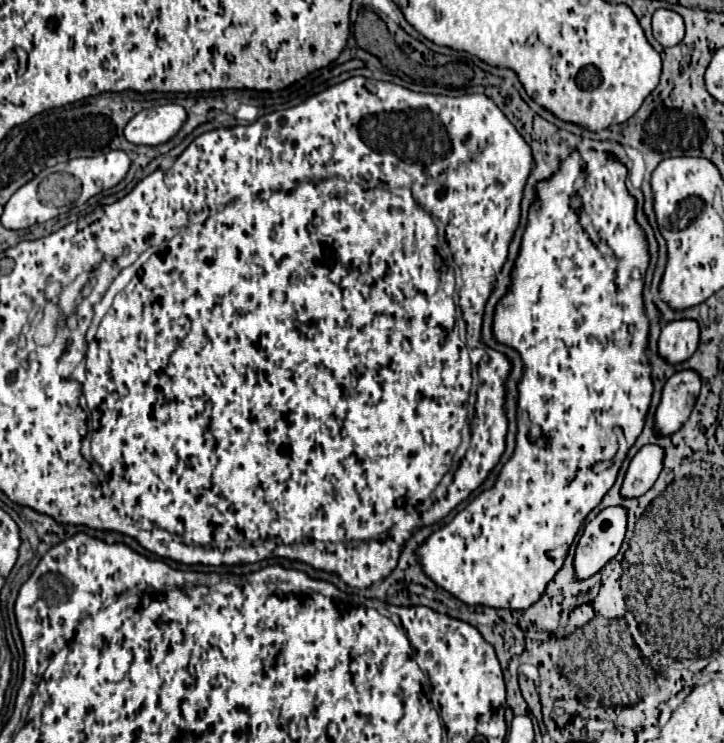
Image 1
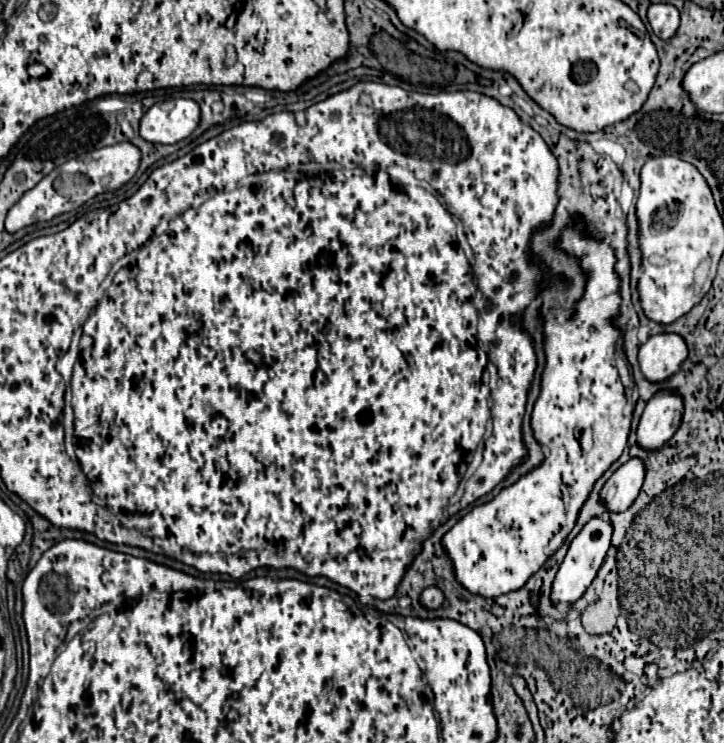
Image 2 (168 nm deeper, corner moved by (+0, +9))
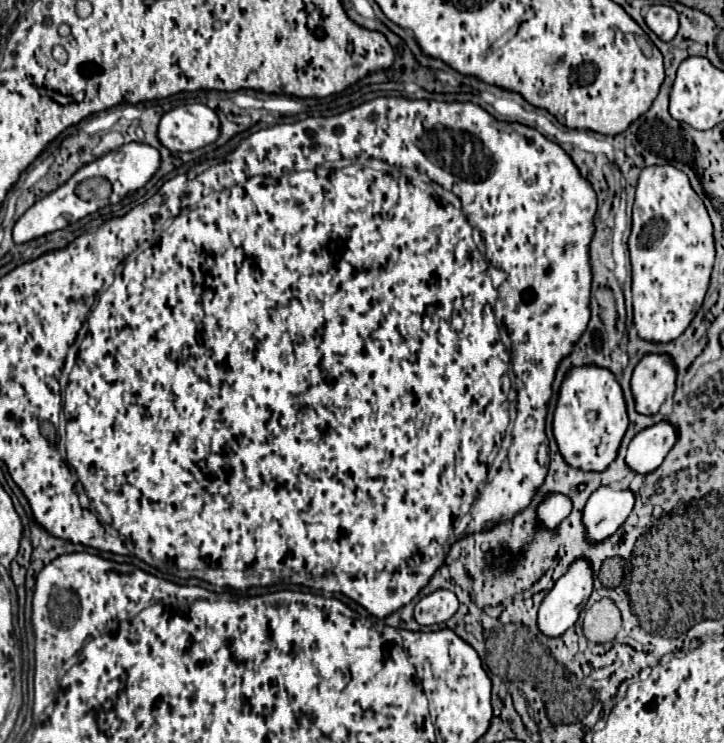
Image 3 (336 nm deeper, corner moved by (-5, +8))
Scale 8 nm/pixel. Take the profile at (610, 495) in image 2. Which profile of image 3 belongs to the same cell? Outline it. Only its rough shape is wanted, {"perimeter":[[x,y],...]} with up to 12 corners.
{"perimeter":[[595,490],[583,508],[585,540],[613,536],[629,516],[629,490]]}

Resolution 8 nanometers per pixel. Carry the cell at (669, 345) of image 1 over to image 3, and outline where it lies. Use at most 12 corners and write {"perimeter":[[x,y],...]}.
{"perimeter":[[647,354],[635,368],[635,410],[659,412],[675,392],[675,366]]}

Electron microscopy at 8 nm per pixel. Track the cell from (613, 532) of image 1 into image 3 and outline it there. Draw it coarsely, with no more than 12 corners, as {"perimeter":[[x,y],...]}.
{"perimeter":[[573,562],[537,612],[539,630],[561,636],[593,590],[593,570]]}

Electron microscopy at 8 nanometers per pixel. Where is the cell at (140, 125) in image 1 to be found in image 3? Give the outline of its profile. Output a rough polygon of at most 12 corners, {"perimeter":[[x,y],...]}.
{"perimeter":[[203,104],[167,112],[159,140],[193,152],[219,138],[219,116]]}

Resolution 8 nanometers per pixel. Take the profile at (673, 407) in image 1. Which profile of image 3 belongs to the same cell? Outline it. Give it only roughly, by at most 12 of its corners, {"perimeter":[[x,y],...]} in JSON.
{"perimeter":[[669,422],[631,440],[625,464],[637,474],[655,472],[677,434]]}

